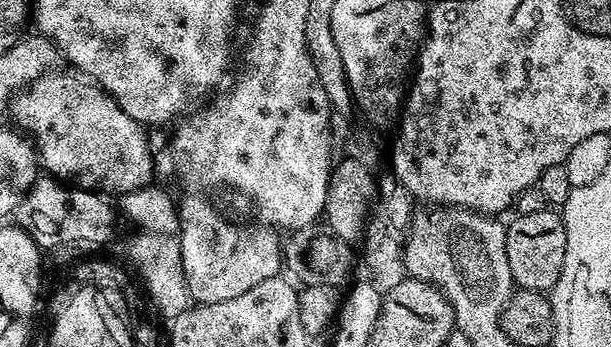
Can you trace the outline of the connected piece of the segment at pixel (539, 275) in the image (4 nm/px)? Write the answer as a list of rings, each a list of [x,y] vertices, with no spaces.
[[[548,208],[533,212],[530,216],[515,214],[512,222],[506,223],[505,256],[509,256],[510,281],[521,290],[549,292],[565,268],[565,224],[558,209]]]

